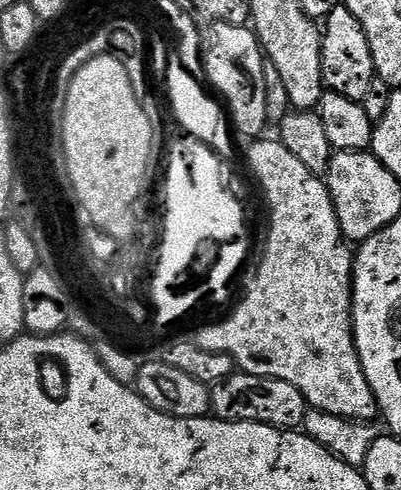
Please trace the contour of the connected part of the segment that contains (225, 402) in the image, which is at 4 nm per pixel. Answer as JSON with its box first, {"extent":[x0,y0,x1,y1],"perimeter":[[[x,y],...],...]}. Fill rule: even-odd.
{"extent":[210,373,309,431],"perimeter":[[[236,373],[219,383],[210,384],[211,415],[225,423],[260,423],[282,431],[302,428],[309,410],[301,389],[273,377]]]}

